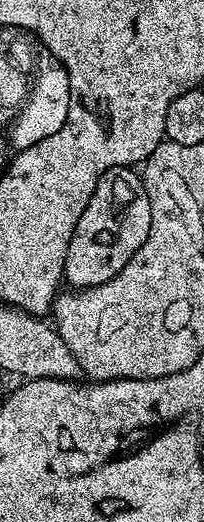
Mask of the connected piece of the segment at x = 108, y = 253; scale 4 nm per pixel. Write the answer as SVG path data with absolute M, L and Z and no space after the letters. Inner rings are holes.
M131 167L105 171L69 239L63 268L66 284L78 291L109 283L145 243L150 226L151 204L142 176Z

